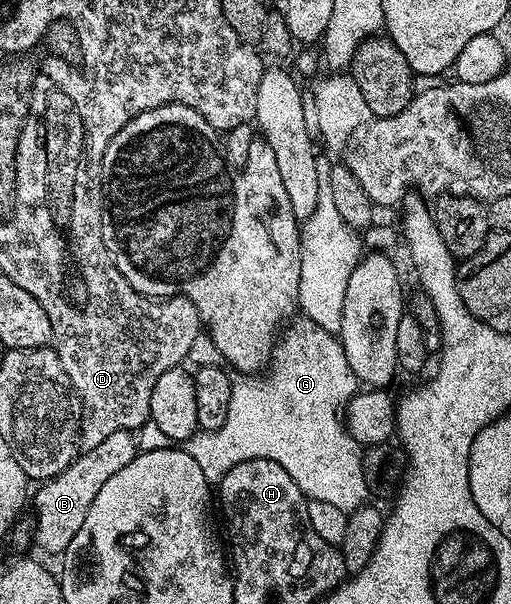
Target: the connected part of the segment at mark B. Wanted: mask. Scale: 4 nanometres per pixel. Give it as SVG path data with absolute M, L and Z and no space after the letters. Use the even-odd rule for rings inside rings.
M128 429L116 430L104 435L100 440L92 443L89 450L74 458L72 464L54 478L48 479L37 490L37 499L32 499L31 510L37 513L35 522L35 542L38 542L49 554L64 555L67 544L75 540L75 532L83 528L83 520L87 520L87 512L91 504L95 504L95 496L99 496L99 488L115 476L122 468L127 468L131 460L139 453L137 442L132 438Z

